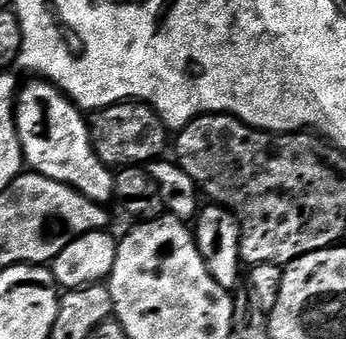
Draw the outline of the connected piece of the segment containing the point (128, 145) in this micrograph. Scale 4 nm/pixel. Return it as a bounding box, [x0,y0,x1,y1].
[89,101,171,169]

